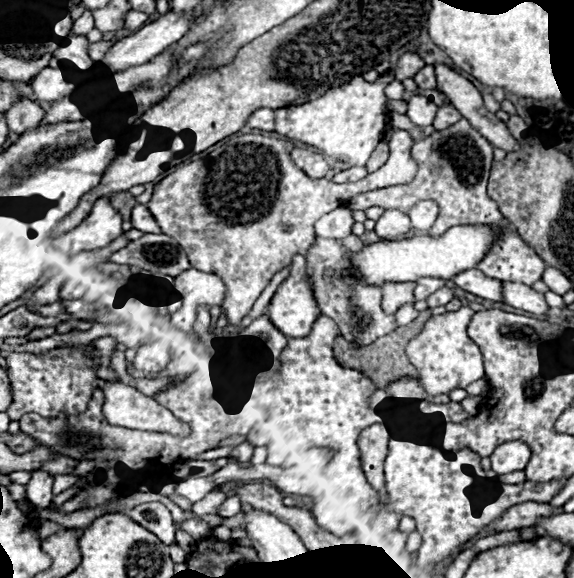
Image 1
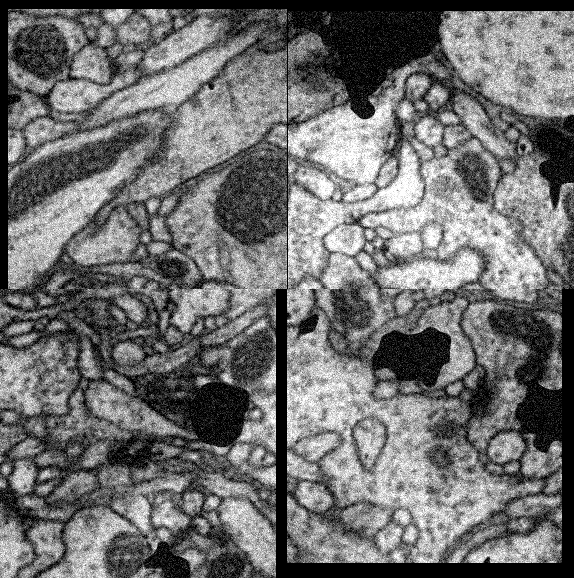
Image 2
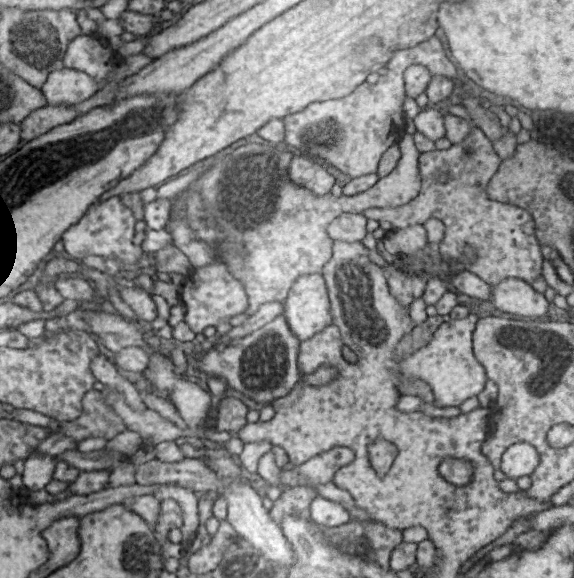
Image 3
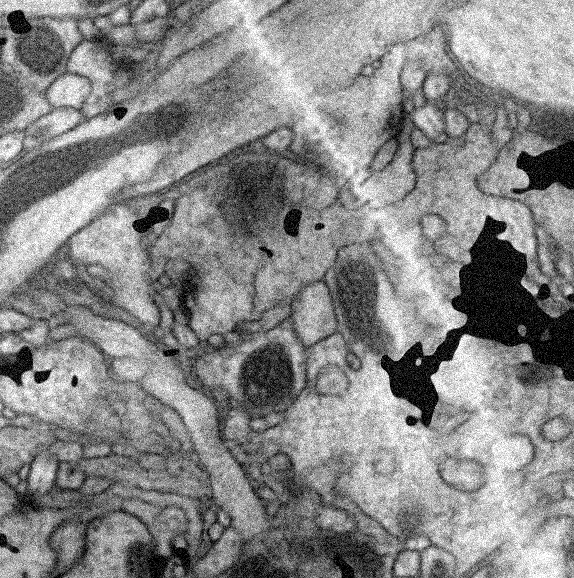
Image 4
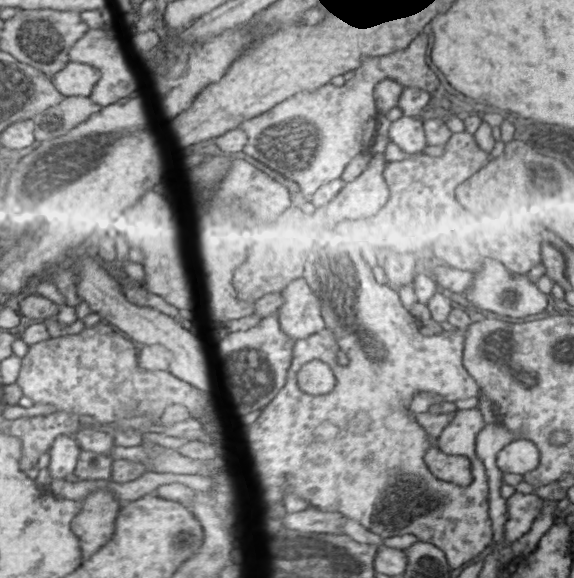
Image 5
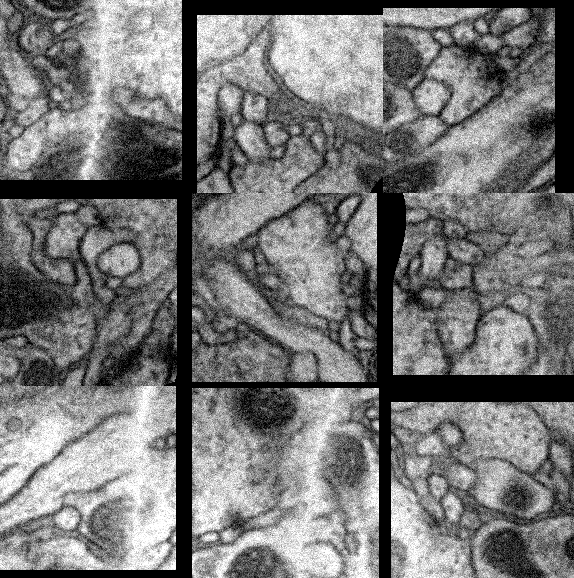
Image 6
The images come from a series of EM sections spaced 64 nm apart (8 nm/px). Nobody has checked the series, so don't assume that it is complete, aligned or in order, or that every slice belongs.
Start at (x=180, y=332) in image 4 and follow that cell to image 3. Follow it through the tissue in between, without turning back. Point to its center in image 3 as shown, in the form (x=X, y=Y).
(x=181, y=333)

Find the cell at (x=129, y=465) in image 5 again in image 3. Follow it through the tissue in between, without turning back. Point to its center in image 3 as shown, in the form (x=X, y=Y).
(x=90, y=482)

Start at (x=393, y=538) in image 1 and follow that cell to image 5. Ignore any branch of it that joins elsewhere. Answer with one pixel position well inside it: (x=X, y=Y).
(x=390, y=561)

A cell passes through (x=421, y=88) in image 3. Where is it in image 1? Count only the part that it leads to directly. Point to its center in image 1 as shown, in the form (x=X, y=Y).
(x=410, y=64)

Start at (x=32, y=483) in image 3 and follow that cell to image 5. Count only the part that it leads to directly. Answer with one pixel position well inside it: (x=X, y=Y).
(x=64, y=455)

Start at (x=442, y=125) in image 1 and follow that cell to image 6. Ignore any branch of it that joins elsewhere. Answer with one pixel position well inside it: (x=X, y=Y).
(x=277, y=133)

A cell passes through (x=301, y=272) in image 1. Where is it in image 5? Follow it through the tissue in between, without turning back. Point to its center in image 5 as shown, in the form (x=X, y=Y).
(x=301, y=317)

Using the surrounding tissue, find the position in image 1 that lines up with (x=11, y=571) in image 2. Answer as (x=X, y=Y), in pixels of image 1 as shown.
(x=30, y=577)

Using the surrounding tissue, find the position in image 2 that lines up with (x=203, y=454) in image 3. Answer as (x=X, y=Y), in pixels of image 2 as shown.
(x=191, y=454)

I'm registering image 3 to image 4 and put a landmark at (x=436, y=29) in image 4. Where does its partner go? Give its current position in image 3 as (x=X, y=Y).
(x=439, y=36)

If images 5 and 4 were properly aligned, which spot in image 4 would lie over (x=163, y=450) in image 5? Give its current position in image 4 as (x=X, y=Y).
(x=127, y=463)

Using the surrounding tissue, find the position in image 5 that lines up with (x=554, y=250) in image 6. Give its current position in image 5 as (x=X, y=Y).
(x=209, y=438)

